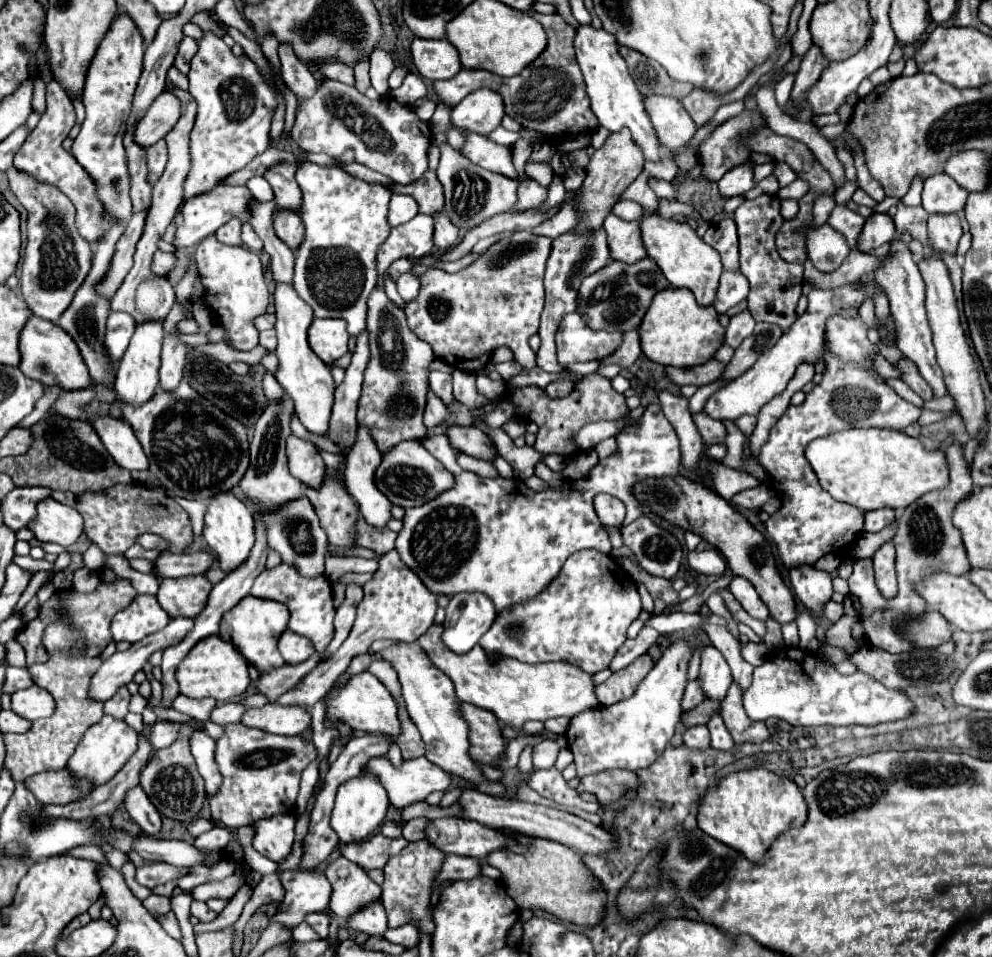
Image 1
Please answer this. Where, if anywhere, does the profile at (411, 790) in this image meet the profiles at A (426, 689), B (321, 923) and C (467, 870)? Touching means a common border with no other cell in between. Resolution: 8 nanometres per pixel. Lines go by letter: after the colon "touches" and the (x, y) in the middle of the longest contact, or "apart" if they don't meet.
A: touches (437, 766)
B: apart
C: apart

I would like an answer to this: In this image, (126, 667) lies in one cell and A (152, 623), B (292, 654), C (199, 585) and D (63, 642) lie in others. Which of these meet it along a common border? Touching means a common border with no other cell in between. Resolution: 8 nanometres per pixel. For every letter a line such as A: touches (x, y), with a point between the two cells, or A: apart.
A: touches (152, 633)
B: apart
C: touches (181, 617)
D: touches (90, 686)

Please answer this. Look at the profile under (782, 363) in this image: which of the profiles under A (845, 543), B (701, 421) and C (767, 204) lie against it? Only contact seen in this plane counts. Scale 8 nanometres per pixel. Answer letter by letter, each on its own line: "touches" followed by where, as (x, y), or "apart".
A: touches (825, 329)
B: touches (711, 416)
C: touches (791, 325)

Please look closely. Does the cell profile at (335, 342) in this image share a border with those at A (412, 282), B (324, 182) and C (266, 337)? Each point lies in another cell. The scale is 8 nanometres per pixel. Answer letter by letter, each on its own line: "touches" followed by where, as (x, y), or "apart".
A: apart
B: touches (338, 318)
C: apart

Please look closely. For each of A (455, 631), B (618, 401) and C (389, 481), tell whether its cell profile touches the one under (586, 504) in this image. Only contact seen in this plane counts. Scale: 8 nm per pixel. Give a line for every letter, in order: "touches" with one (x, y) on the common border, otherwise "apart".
A: touches (481, 593)
B: touches (632, 427)
C: touches (444, 468)

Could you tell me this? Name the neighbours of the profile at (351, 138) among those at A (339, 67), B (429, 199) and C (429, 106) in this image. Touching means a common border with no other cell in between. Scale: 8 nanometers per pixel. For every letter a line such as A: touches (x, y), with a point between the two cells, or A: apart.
A: touches (342, 82)
B: touches (411, 182)
C: touches (418, 116)

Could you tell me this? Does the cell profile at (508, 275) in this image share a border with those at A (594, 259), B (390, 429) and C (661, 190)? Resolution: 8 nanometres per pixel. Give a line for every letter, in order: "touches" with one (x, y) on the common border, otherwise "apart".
A: touches (543, 285)
B: touches (418, 336)
C: apart

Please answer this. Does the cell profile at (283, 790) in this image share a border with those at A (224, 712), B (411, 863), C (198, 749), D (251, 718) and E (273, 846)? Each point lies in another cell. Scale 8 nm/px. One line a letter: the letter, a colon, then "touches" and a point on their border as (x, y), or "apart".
A: touches (232, 722)
B: apart
C: touches (218, 770)
D: touches (268, 731)
E: touches (272, 815)

